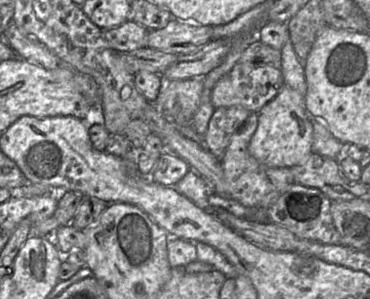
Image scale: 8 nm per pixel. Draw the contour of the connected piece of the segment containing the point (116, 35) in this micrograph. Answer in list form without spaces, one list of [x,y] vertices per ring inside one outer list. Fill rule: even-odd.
[[[130,19],[118,27],[103,30],[102,34],[114,49],[127,52],[147,47],[149,31]]]

